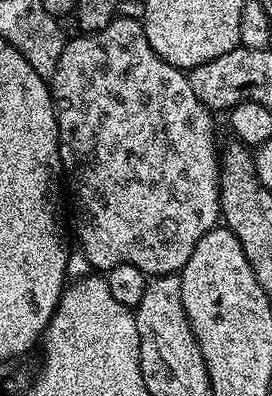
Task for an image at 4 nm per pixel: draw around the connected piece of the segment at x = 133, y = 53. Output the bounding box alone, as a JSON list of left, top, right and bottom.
[49,17,220,276]

